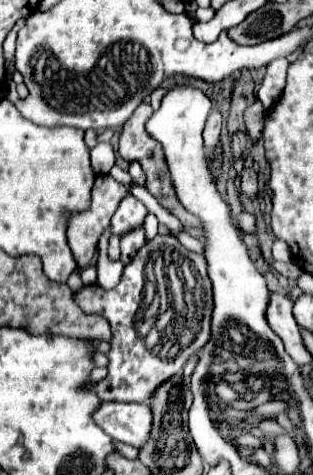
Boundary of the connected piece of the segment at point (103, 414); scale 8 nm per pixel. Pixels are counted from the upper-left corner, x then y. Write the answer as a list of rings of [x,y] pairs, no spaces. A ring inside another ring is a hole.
[[[103,403],[99,411],[95,411],[95,423],[101,425],[101,429],[115,441],[131,445],[135,449],[141,449],[151,435],[153,425],[153,413],[151,405],[147,403]]]

